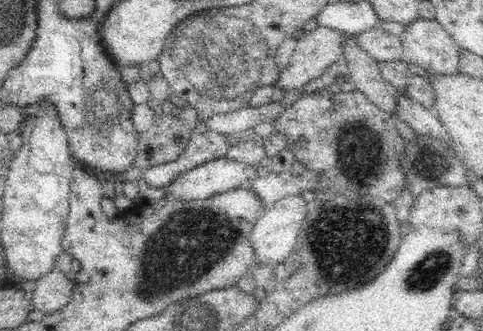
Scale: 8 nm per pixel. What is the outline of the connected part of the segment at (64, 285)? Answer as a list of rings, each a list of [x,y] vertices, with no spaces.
[[[53,268],[36,279],[35,288],[31,292],[32,309],[45,315],[66,309],[75,285],[64,273]]]

